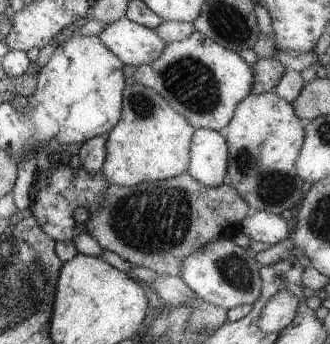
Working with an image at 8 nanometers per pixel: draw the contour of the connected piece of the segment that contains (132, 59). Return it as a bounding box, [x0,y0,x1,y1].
[98,17,166,67]

